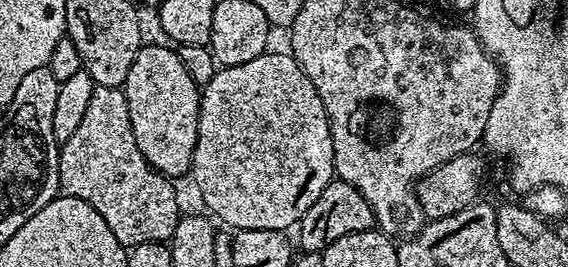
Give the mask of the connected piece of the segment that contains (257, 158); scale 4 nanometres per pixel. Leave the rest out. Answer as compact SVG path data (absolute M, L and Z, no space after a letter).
M272 54L254 57L246 65L220 67L200 92L198 137L190 173L198 181L198 189L202 189L205 208L236 231L266 229L284 233L289 230L287 227L295 228L334 178L330 121L318 89L314 89L314 81L306 77L291 54Z

